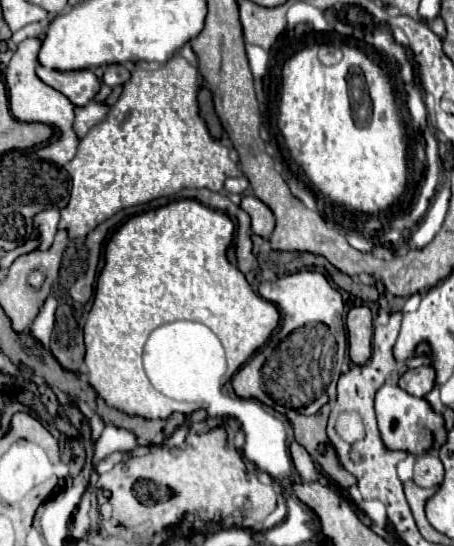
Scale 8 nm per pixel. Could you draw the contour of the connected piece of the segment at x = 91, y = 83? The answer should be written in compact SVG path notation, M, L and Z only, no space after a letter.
M37 66L37 76L41 82L67 96L69 102L77 108L85 106L99 92L99 80L91 70L57 72L57 70Z

